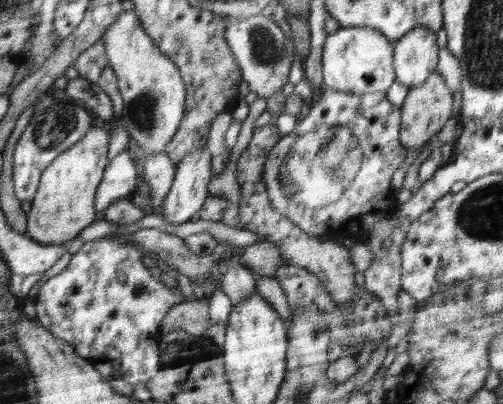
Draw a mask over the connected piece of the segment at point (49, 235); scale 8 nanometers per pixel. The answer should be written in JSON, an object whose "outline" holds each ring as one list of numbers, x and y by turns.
{"outline":[[97,122,79,143,75,143,73,147,63,151,61,159,57,159,57,163,53,163,53,167,49,167,49,171,45,171,45,179,40,179,41,191,36,191,35,197,32,199,31,210,26,215,26,236,39,244,66,246,66,244,69,245,69,241,79,235,80,231,83,231,95,220,95,195,108,164,107,148,110,139,108,131,107,125]]}

